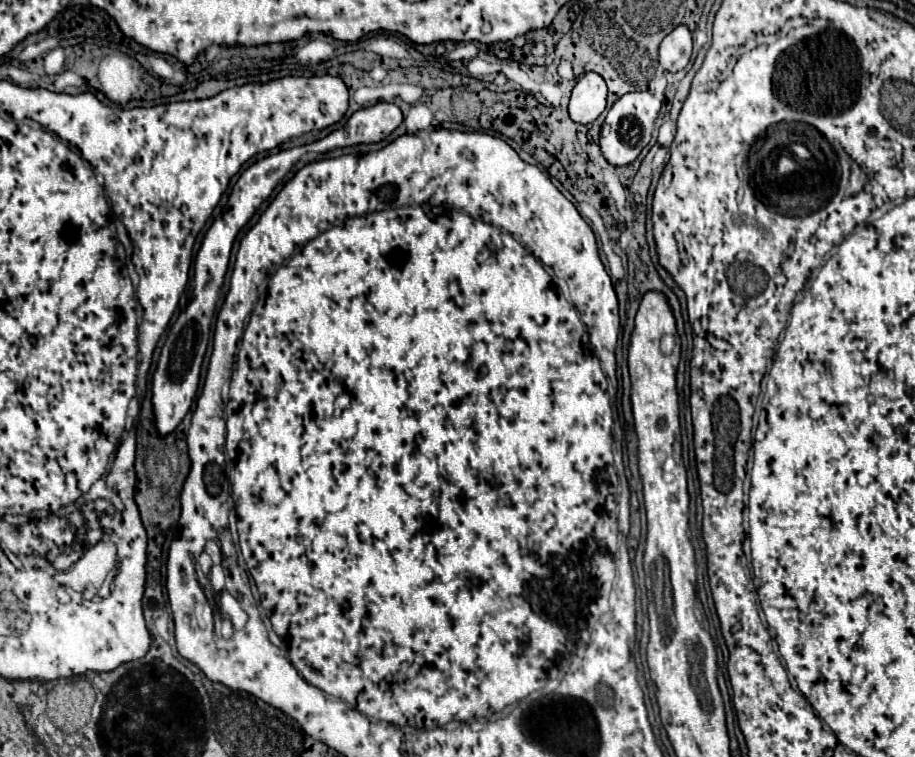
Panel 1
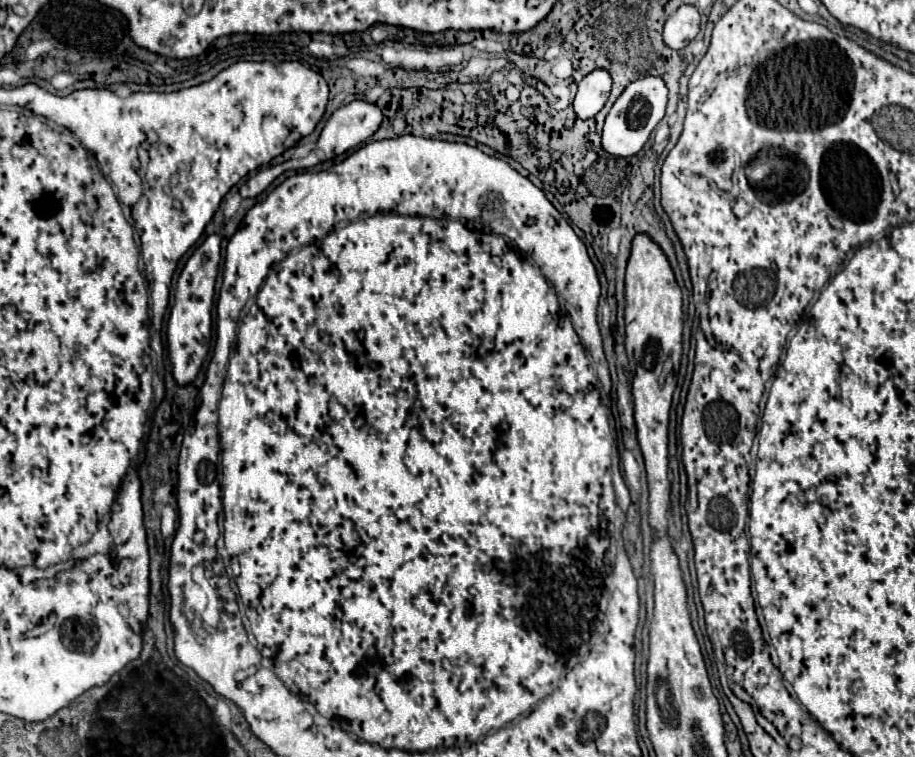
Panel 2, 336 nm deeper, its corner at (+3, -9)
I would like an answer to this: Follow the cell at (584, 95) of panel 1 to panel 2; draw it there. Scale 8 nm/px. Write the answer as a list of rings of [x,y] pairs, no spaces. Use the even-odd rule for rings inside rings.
[[[593,70],[579,82],[577,96],[573,100],[573,110],[581,120],[593,118],[607,102],[611,90],[611,76],[607,70]]]

